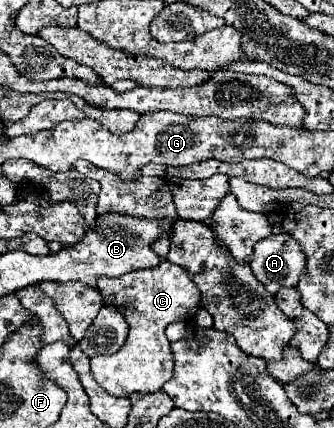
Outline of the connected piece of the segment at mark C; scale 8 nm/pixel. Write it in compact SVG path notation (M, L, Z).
M163 260L155 268L131 270L119 278L99 278L97 286L101 288L103 300L113 302L129 322L129 336L117 354L91 358L93 378L105 392L119 398L127 398L131 392L145 394L161 390L173 372L173 356L165 328L171 322L188 322L193 318L199 308L197 284L185 274L183 266Z

